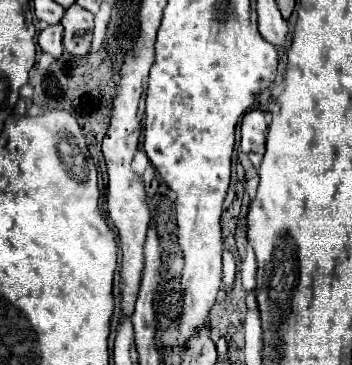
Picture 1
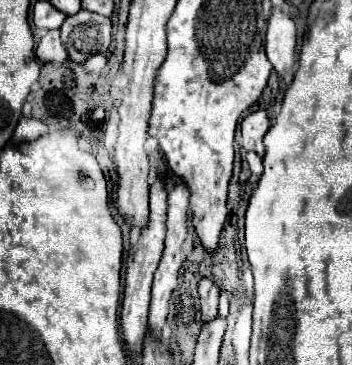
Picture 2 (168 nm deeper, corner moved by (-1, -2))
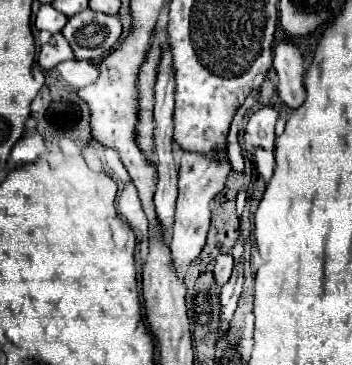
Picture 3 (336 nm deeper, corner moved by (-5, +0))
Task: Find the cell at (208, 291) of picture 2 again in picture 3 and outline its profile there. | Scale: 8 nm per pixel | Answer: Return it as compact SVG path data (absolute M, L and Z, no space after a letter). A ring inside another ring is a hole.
M221 254L221 256L217 256L215 266L213 266L213 276L215 276L217 286L225 286L225 284L229 282L231 270L233 270L233 256L231 256L231 254Z

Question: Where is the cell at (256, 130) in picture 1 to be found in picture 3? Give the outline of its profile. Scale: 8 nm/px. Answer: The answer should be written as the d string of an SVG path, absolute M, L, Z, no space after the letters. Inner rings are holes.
M263 106L263 108L255 110L247 122L247 128L245 128L245 146L273 150L273 146L275 146L275 122L277 122L275 108Z

